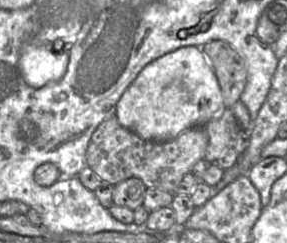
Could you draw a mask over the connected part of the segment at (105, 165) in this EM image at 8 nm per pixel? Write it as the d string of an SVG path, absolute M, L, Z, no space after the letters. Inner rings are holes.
M114 116L104 120L91 136L86 159L87 165L95 172L101 181L112 185L128 178L139 178L147 188L158 188L173 193L183 177L191 173L194 165L202 160L208 145L208 135L205 126L195 126L183 131L176 138L166 142L144 140L136 133L124 128Z

